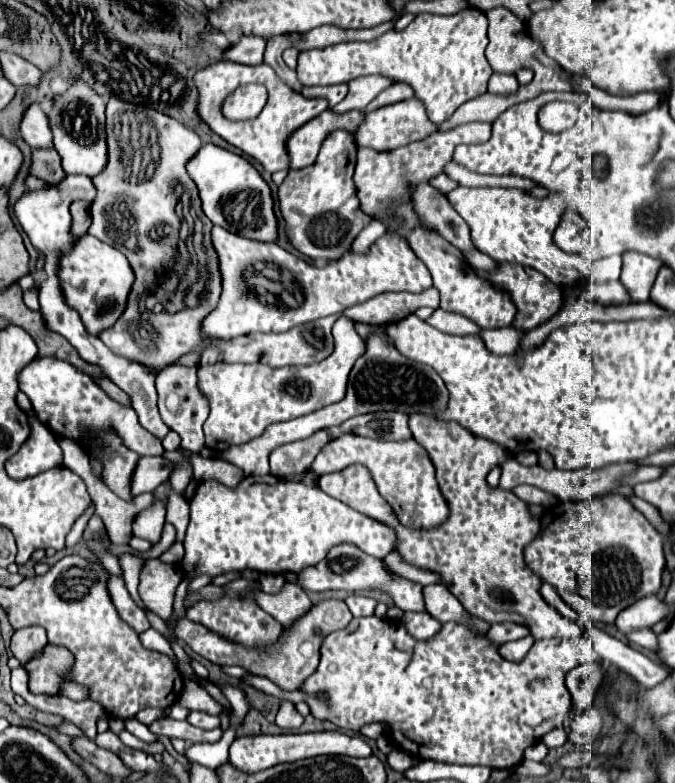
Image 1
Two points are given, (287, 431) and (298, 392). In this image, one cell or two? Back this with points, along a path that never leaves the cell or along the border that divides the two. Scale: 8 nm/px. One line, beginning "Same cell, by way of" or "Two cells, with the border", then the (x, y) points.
Two cells, with the border (235, 445), (249, 442), (261, 436), (270, 424), (290, 421), (325, 408), (330, 404), (340, 402), (346, 395), (347, 381), (350, 374)

